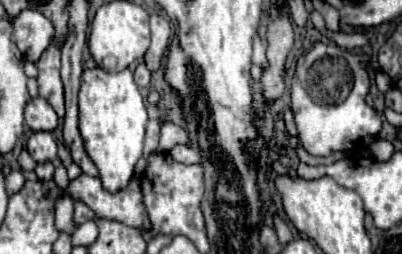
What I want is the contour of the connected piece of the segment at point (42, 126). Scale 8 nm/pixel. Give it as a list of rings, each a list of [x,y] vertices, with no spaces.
[[[42,96],[32,98],[24,108],[24,120],[32,130],[48,130],[52,132],[58,126],[58,116],[54,108]]]

